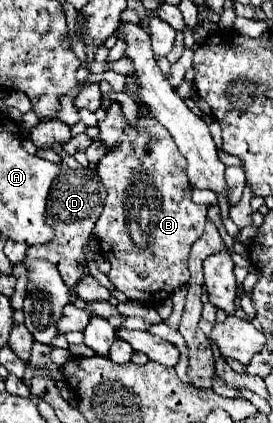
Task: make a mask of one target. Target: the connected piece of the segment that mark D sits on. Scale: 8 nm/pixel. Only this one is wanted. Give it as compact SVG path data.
M68 154L62 156L62 164L58 168L60 168L58 178L54 178L54 186L50 188L48 210L46 210L48 222L54 228L56 236L46 246L28 248L28 256L50 260L58 268L64 284L74 288L78 284L78 280L82 278L82 274L84 274L84 252L82 252L82 248L88 242L88 238L92 236L94 224L96 224L98 216L102 214L104 200L106 200L106 190L96 180L96 176L94 176L96 172L92 172L90 168L80 166Z

